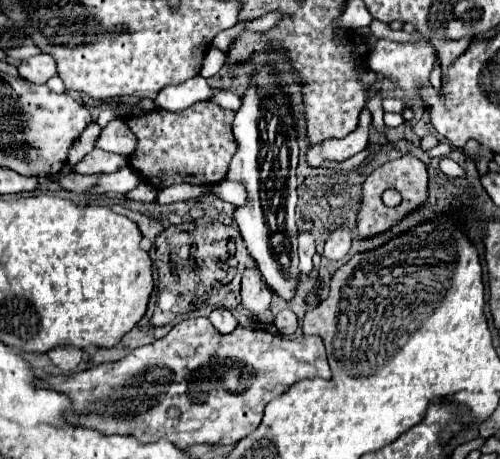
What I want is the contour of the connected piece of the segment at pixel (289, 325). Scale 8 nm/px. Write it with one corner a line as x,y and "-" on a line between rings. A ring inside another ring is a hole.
283,309
277,317
275,317
275,327
277,327
277,331
281,333
281,335
293,335
293,333
297,333
297,329
299,329
299,321
297,321
297,315
291,311
291,309

